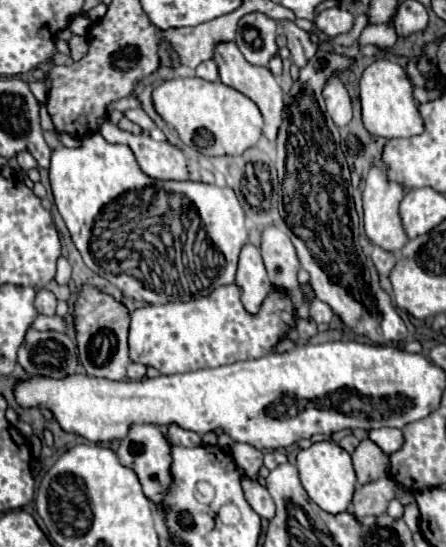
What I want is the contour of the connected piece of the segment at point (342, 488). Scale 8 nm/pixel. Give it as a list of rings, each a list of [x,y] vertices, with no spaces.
[[[315,442],[297,454],[297,468],[303,488],[319,508],[323,508],[329,514],[339,514],[349,508],[357,478],[355,478],[351,454],[347,450],[343,450],[335,442]]]

